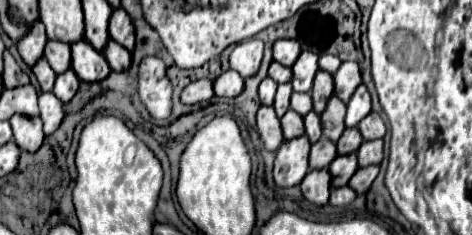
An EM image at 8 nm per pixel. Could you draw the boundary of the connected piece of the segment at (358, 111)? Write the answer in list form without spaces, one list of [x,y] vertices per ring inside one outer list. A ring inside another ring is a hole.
[[[360,84],[354,92],[354,96],[350,98],[348,102],[348,112],[346,112],[346,126],[352,128],[352,126],[358,126],[358,122],[362,118],[366,118],[372,110],[372,98],[370,98],[370,92],[364,84]]]

